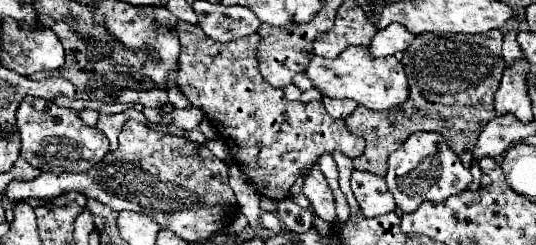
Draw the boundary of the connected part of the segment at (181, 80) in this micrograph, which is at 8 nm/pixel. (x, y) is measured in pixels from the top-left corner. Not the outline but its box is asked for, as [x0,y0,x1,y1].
[176,22,364,200]

